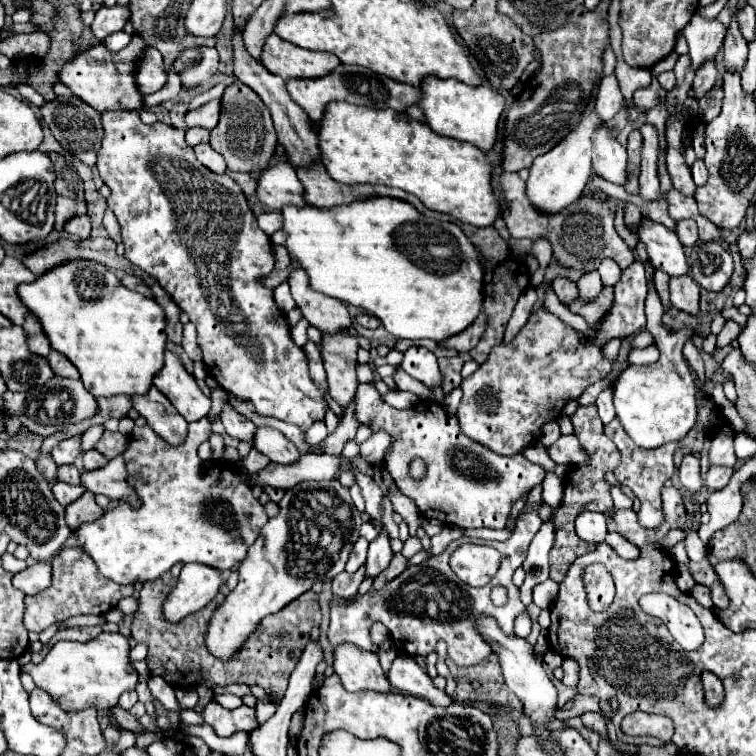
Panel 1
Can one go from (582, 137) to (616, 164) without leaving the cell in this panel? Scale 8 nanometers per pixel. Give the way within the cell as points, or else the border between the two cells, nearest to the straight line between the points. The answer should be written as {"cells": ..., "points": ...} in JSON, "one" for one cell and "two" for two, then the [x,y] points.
{"cells":"two","points":[[593,173],[591,163],[593,133],[595,132],[595,129],[597,127],[600,127],[604,124]]}

